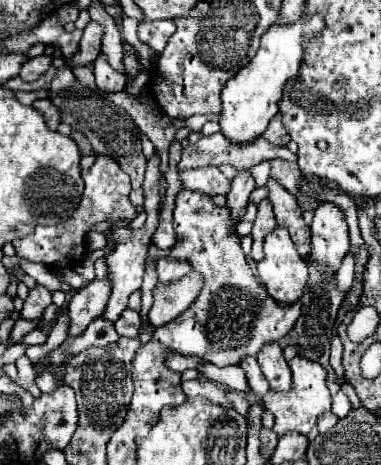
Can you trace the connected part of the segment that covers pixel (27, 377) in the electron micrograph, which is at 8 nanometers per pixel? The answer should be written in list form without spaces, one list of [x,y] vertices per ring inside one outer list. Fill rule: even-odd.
[[[18,358],[18,360],[16,360],[16,368],[18,368],[18,376],[20,376],[18,382],[24,384],[24,386],[32,392],[34,398],[40,398],[40,390],[38,390],[36,384],[34,384],[36,372],[32,370],[32,362],[30,362],[28,358]]]

